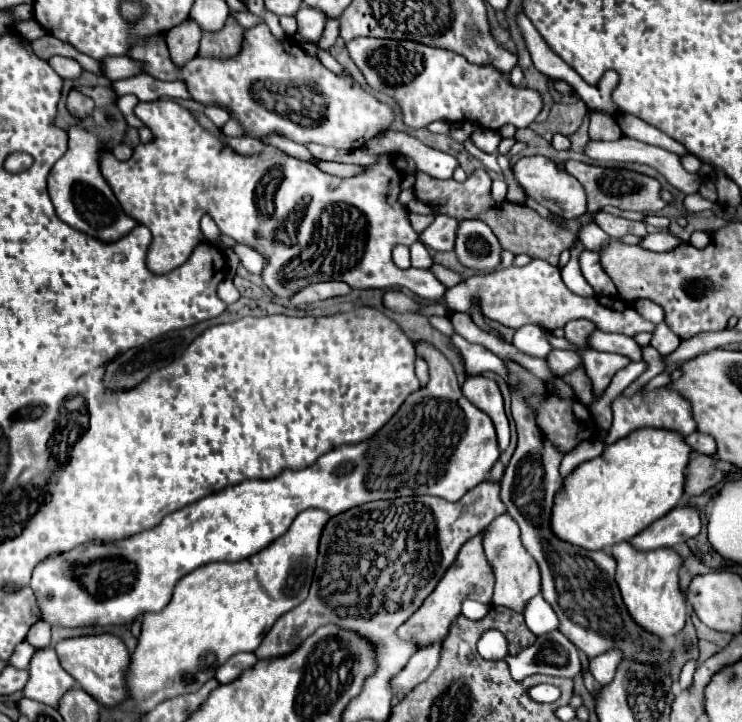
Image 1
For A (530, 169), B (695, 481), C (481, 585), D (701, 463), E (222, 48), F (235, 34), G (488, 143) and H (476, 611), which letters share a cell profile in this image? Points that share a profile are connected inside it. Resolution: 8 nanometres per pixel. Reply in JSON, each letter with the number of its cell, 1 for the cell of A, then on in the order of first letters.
{"A":1,"B":2,"C":3,"D":2,"E":4,"F":4,"G":5,"H":6}

